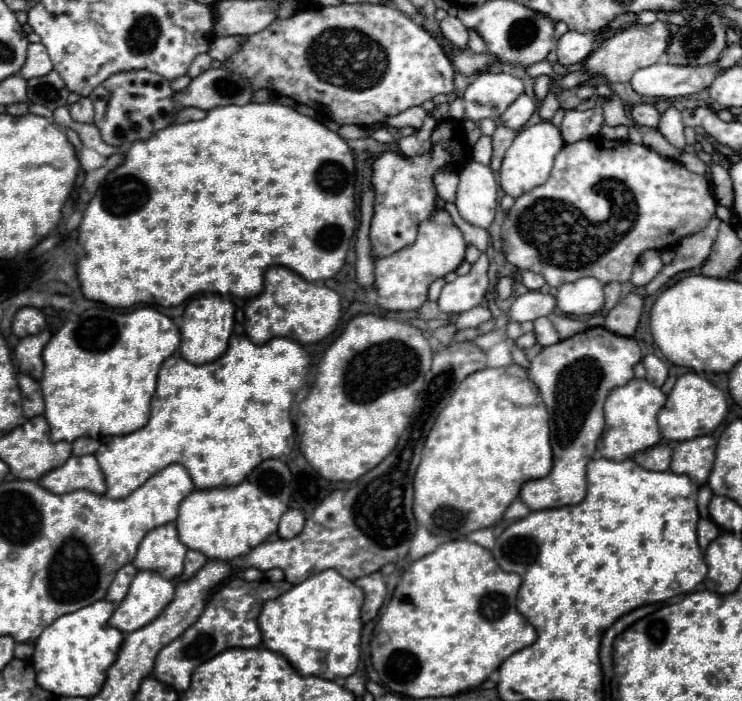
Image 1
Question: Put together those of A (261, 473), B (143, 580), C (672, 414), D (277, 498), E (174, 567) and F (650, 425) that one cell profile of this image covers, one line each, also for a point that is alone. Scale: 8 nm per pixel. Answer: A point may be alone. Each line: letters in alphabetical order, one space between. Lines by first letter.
A D
B
C
E
F

